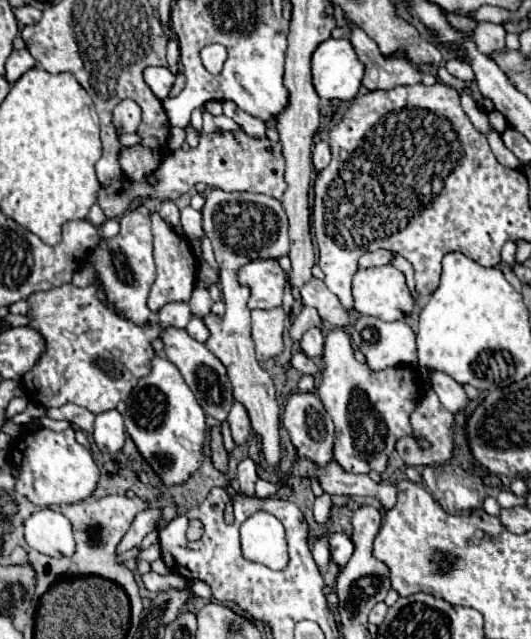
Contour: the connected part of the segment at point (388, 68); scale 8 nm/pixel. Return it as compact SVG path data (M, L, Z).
M354 27L348 37L358 57L362 57L362 63L366 65L362 79L362 85L366 89L392 89L398 85L416 85L422 81L422 73L410 61L404 57L384 57L378 45L366 33L362 33L362 29Z

